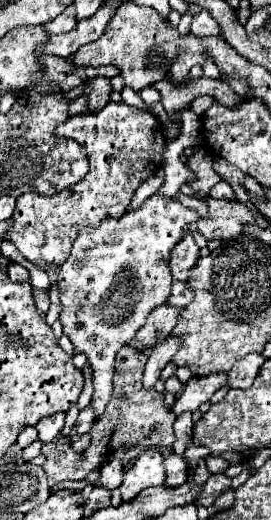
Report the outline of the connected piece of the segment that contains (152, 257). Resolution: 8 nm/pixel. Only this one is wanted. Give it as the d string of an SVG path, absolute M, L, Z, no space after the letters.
M150 196L140 210L122 218L106 218L98 228L80 230L68 260L58 274L62 326L74 348L86 354L92 368L94 394L90 406L100 418L114 378L114 360L118 350L134 340L154 306L162 306L170 296L168 258L176 242L188 234L188 224L198 220L198 212L184 208L176 198Z

